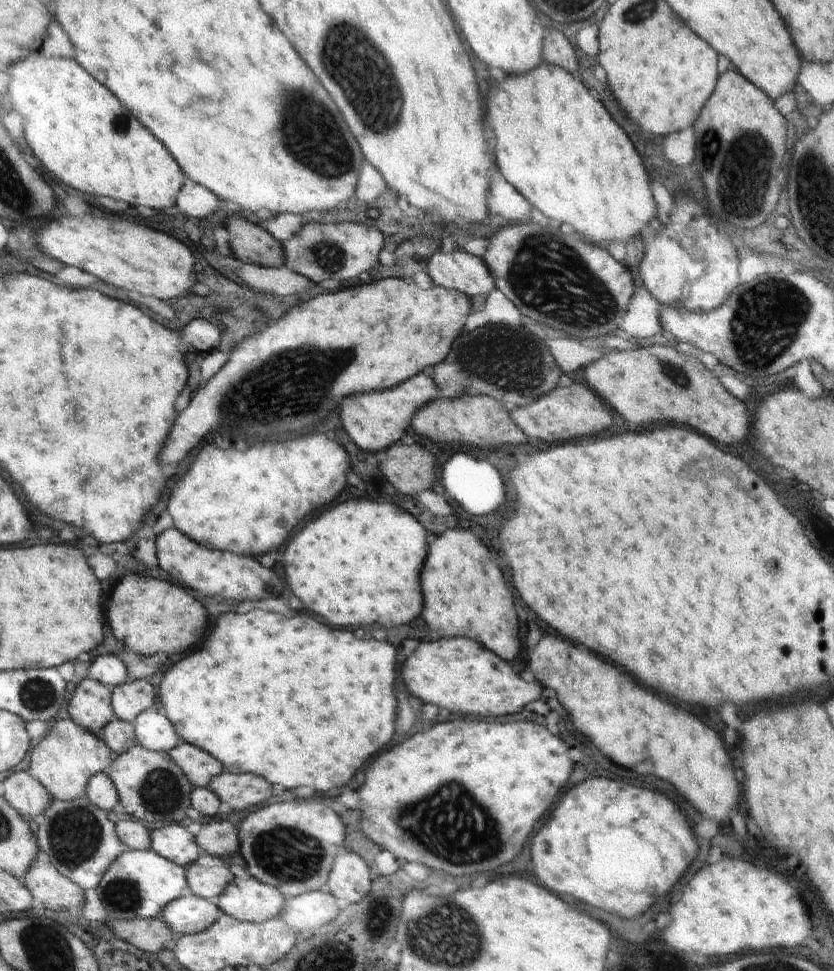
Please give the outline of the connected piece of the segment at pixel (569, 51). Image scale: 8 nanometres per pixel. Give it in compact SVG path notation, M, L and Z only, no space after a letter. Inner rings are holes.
M556 28L545 31L542 54L544 62L552 64L552 66L560 66L566 72L570 72L572 76L581 72L580 66L576 64L574 48L566 40L566 36L562 32L558 32Z

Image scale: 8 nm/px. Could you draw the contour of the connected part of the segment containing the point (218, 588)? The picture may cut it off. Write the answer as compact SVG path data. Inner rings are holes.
M177 529L164 530L162 534L153 534L157 564L164 572L206 596L220 596L226 602L232 600L258 600L270 598L274 590L280 590L280 580L272 570L263 568L254 557L240 556L229 551L209 550L181 534Z

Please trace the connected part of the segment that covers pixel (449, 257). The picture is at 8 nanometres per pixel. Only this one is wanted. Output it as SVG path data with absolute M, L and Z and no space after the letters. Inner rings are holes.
M456 248L449 254L440 249L430 254L427 274L436 285L462 292L472 300L495 288L483 258L464 249Z

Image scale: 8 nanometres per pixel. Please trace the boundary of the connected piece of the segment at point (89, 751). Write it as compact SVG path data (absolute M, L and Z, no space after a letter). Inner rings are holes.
M64 718L55 722L49 736L36 744L32 750L28 772L46 788L52 800L74 801L85 797L85 791L94 774L109 769L114 756L101 736L86 731L70 718Z

